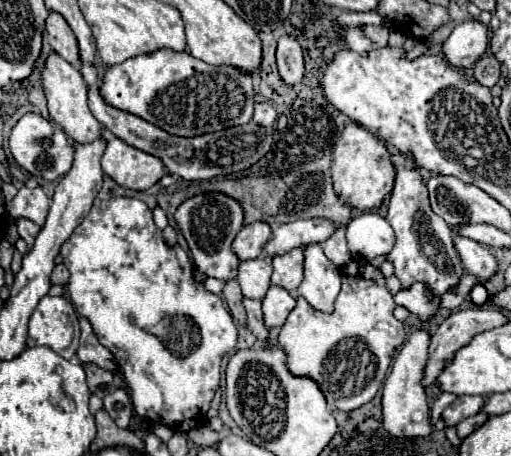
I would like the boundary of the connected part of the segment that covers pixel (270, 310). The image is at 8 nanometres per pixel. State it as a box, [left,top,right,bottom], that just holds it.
[262,285,296,327]

